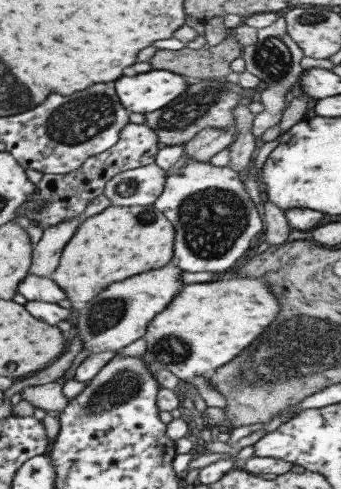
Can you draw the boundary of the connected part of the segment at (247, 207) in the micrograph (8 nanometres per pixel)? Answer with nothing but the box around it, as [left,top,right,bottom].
[153,160,263,274]

